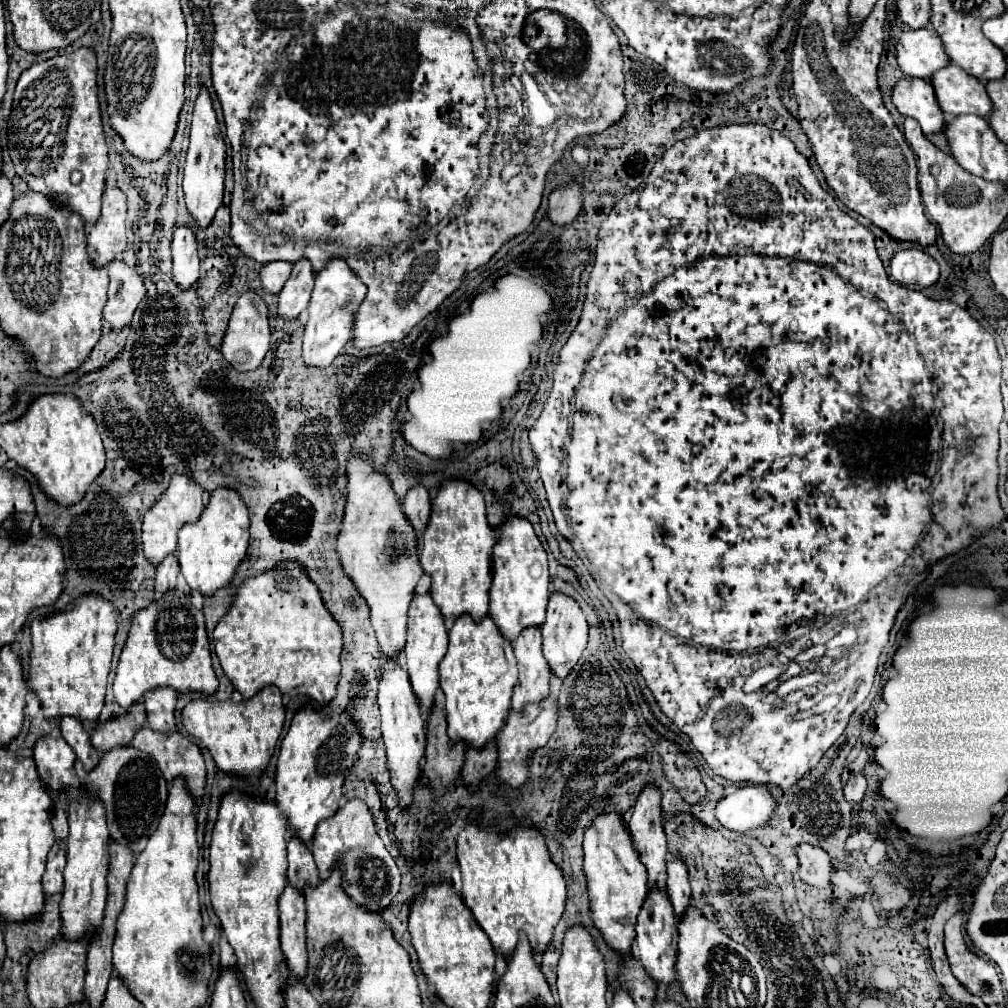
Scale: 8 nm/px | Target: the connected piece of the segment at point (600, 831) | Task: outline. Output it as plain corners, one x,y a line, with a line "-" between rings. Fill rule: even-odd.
600,813
584,833
584,871
588,877
588,893
592,905
592,921
604,939
618,951
628,953
634,939
636,915
648,893
646,867
638,859
632,837
620,813

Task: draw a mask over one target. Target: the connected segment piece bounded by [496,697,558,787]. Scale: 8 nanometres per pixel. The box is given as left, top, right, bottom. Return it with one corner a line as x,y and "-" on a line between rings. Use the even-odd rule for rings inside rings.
552,697
542,699
540,703
528,703
522,711
508,711
508,719
504,723
504,727
498,731
496,735
496,743
498,743
498,759
500,759
500,769
498,775
512,787
520,787
526,779
528,779
528,753
536,747
546,745
546,741
550,739
550,735
554,733
558,723
558,705

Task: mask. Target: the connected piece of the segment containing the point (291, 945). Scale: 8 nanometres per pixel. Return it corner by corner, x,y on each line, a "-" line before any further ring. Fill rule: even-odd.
290,881
286,883
280,899
280,943
288,965
298,977
306,975
306,909
304,895

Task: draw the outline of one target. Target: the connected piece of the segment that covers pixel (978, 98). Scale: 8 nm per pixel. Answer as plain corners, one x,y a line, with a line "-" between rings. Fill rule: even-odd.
948,65
934,73
930,81
934,85
938,105
946,115
978,115
988,117
992,113
990,97
986,95
986,87
972,75
968,75
962,67

